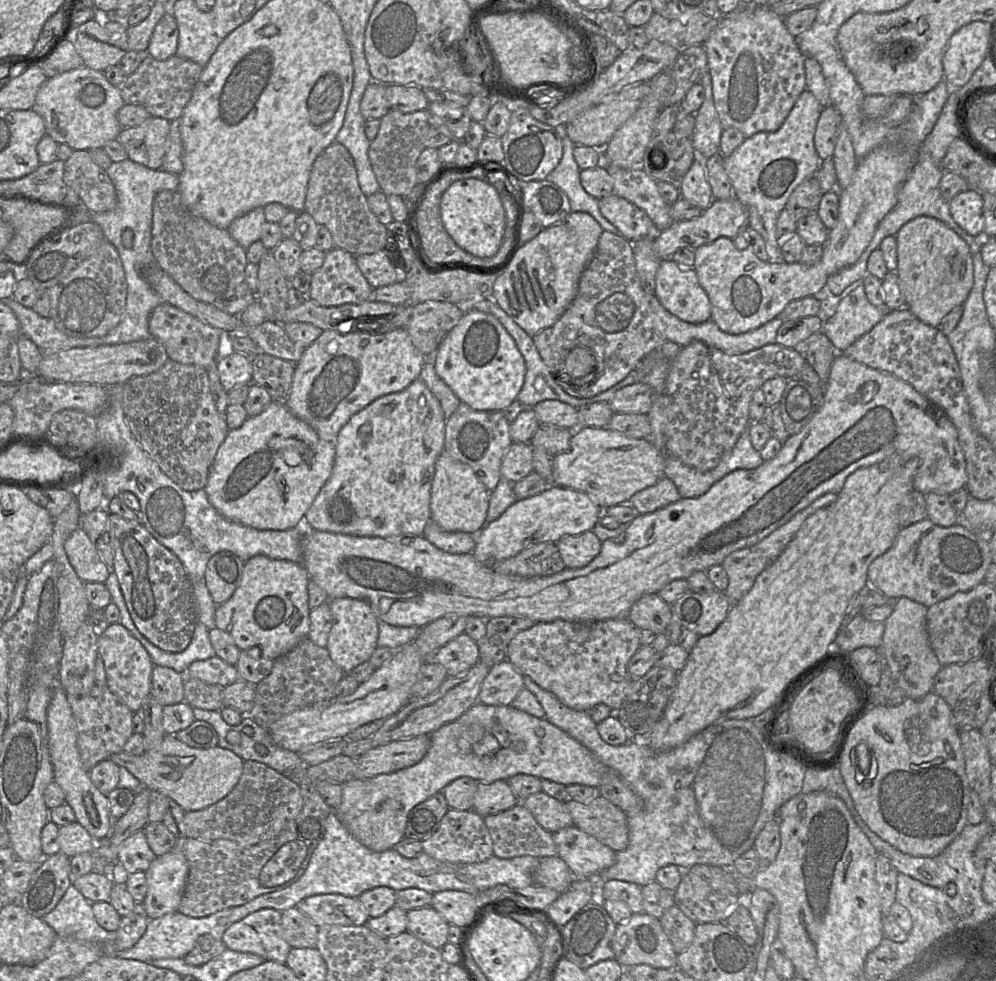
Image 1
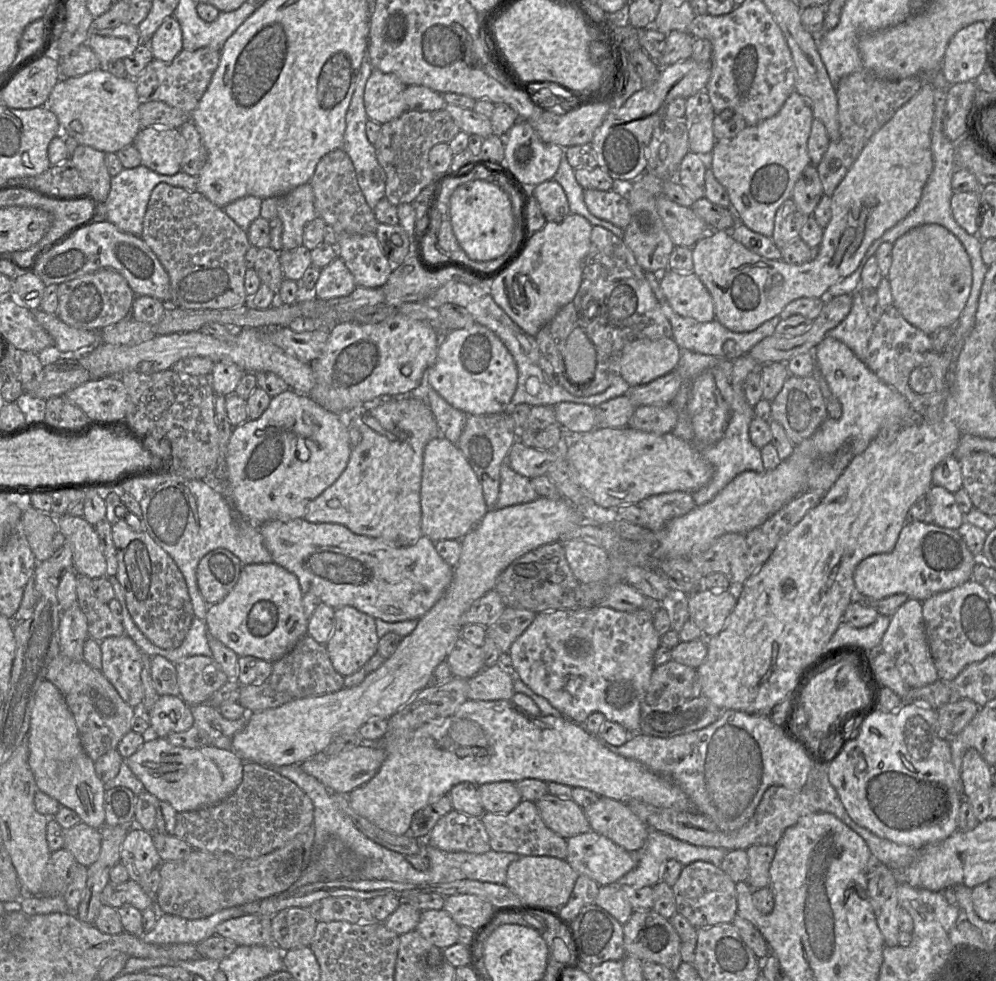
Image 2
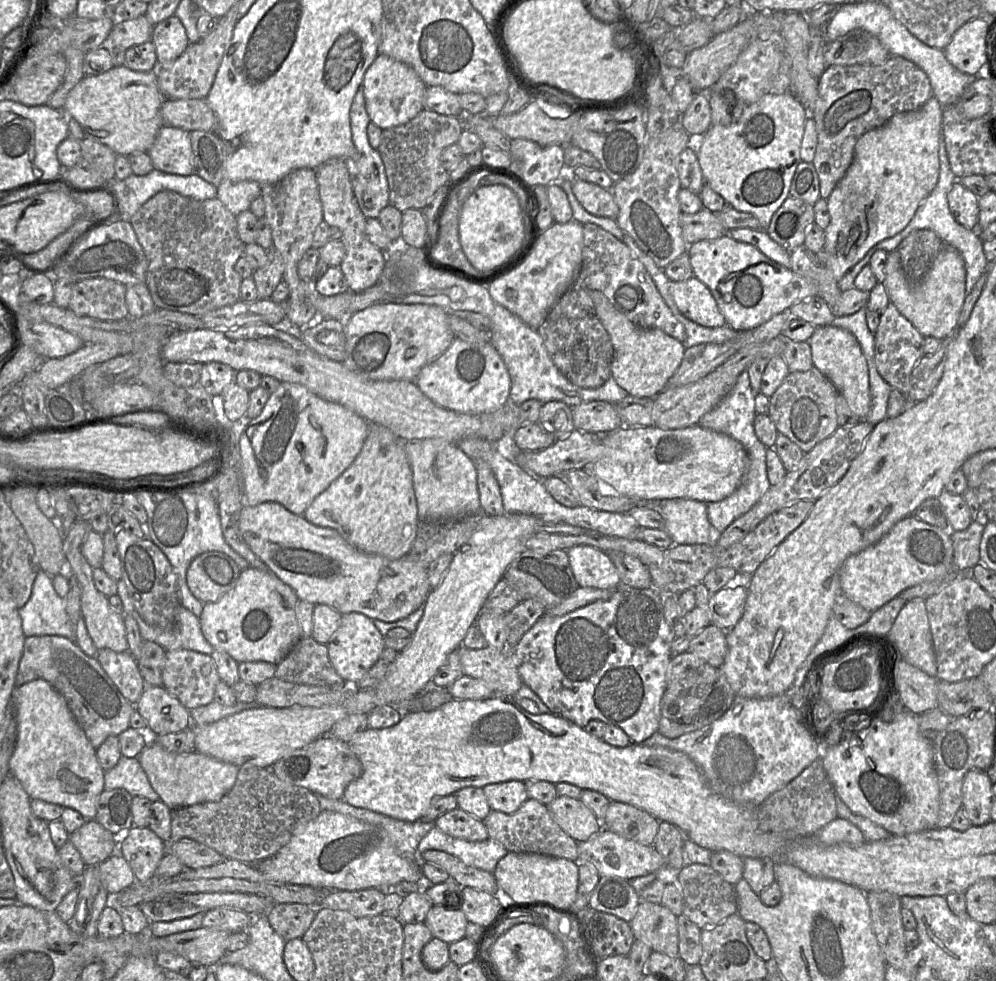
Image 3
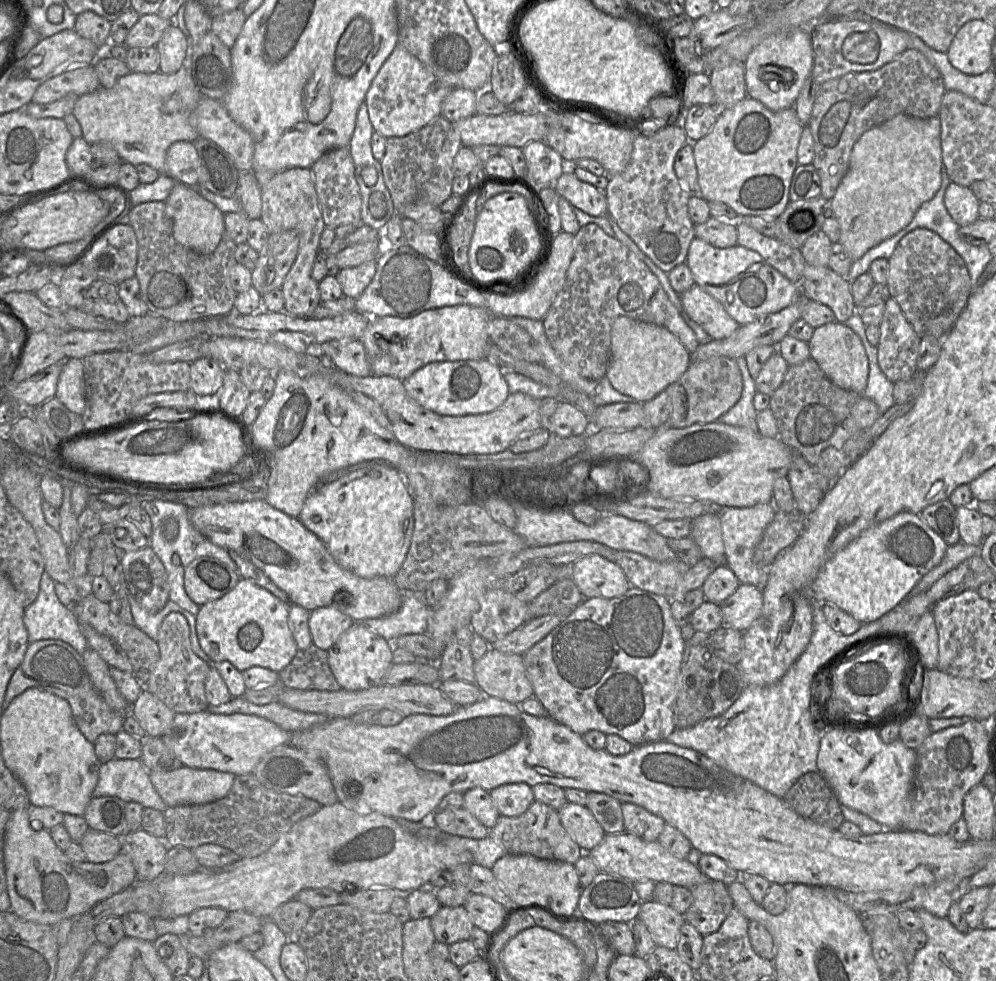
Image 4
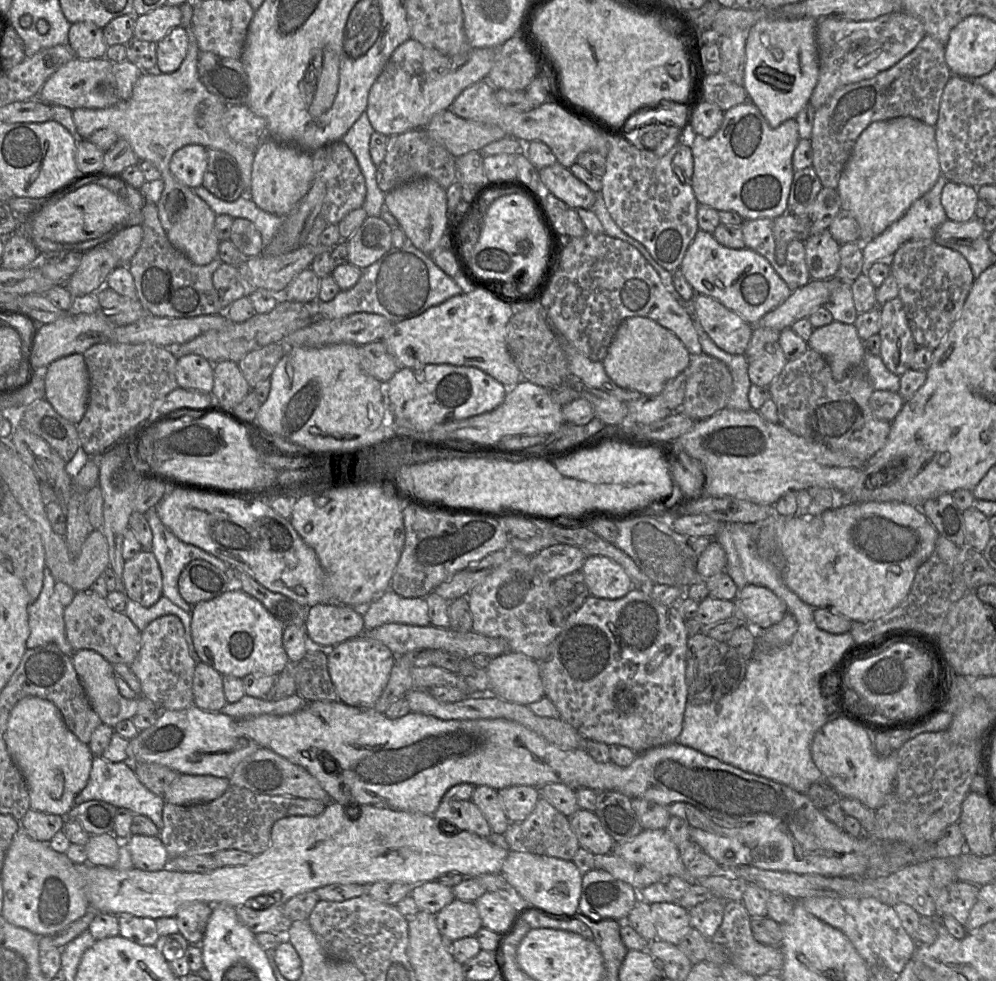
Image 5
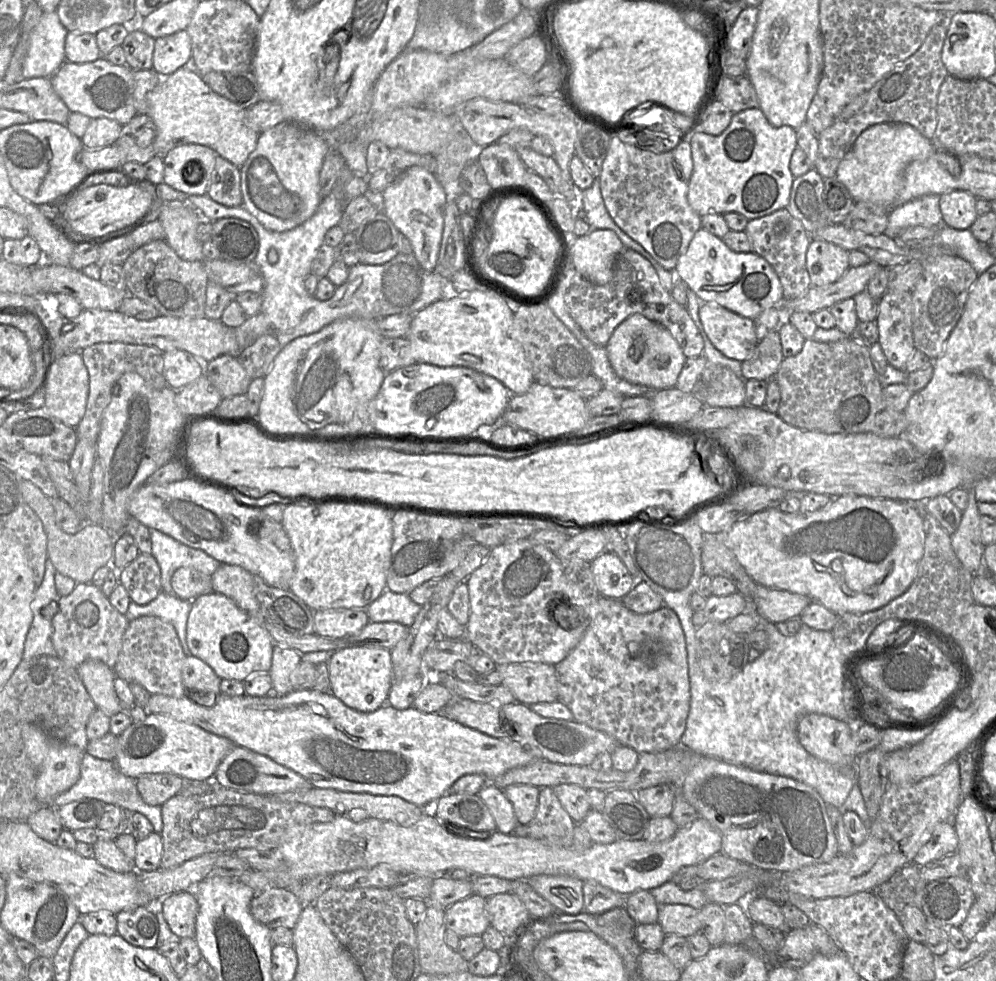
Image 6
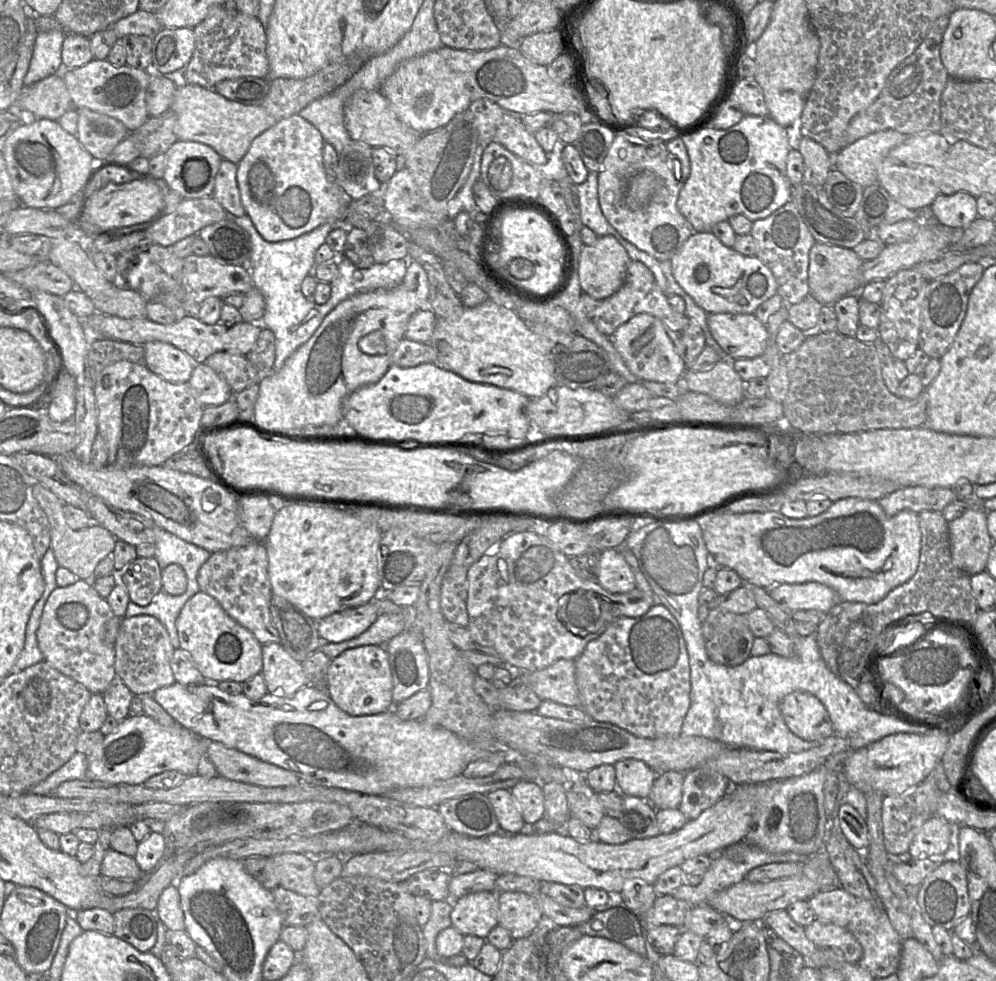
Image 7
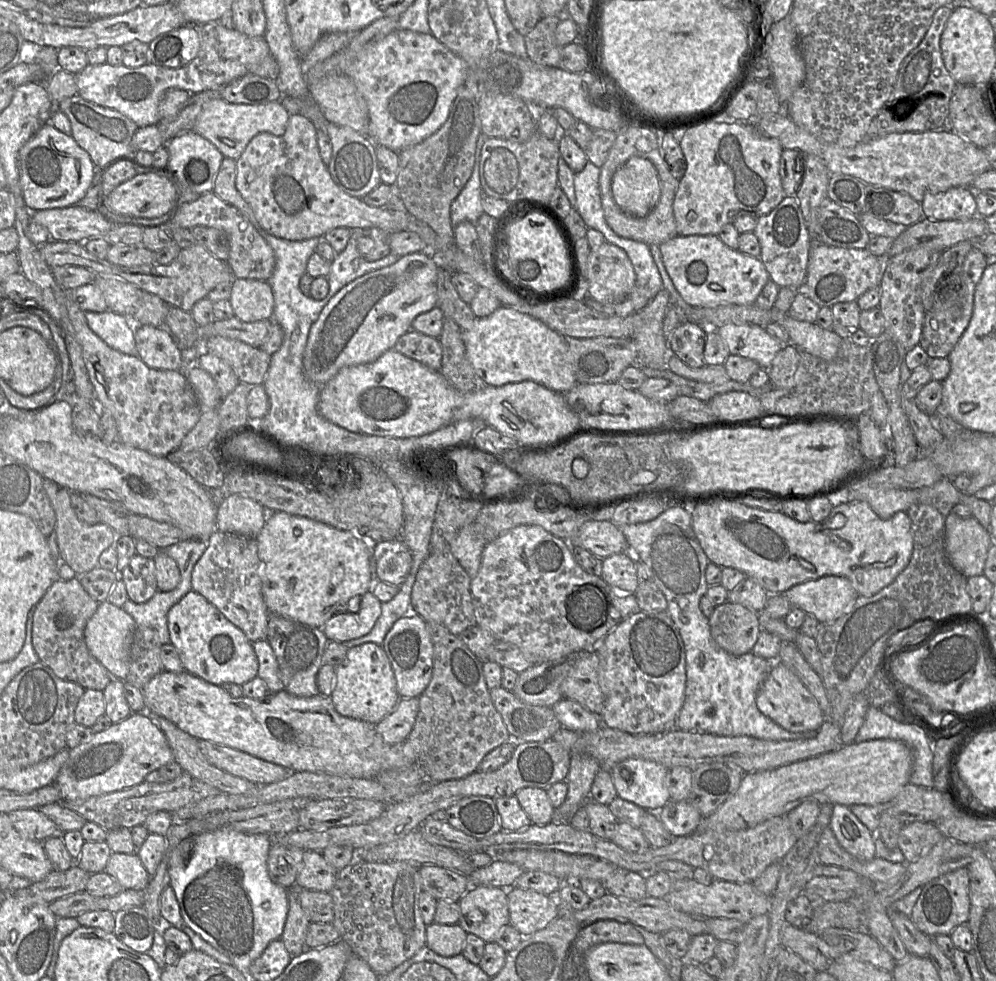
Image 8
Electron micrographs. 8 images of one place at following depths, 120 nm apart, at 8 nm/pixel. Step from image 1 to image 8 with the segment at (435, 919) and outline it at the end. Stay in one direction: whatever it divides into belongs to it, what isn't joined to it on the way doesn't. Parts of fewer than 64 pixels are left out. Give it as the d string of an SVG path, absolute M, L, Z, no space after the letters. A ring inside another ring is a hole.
M471 886L458 903L458 924L467 934L474 934L485 943L496 942L499 930L509 924L505 888Z

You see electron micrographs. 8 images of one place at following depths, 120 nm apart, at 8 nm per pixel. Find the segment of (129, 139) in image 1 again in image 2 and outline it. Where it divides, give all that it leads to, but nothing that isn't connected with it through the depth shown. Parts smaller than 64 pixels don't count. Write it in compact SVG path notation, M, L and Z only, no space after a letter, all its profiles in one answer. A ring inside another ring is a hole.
M166 125L140 129L133 144L141 156L141 165L161 175L181 171L185 140L178 129Z

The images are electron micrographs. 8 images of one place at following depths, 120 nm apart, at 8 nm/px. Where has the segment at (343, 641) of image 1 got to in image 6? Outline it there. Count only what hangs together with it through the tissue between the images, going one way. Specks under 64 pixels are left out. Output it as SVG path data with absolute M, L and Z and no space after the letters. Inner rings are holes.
M354 646L332 653L328 660L332 694L346 706L364 713L373 712L387 703L393 683L391 651L386 648Z

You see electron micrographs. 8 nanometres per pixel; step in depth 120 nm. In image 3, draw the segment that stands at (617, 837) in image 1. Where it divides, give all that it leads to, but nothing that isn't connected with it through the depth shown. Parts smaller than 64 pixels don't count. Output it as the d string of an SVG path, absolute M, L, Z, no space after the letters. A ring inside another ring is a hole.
M611 801L603 821L606 828L642 845L653 845L660 821L648 812L618 801Z

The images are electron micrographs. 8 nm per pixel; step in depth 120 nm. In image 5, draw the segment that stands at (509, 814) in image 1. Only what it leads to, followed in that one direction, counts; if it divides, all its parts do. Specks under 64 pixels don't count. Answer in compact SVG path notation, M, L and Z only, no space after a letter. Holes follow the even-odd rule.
M540 797L529 816L521 822L511 822L503 834L510 851L555 857L573 861L580 847L578 839L571 829L568 816L558 811L544 798Z

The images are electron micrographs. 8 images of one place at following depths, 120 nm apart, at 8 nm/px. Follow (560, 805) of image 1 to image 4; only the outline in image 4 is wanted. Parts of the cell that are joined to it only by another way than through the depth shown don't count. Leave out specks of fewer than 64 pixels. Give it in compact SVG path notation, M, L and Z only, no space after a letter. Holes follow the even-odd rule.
M567 801L558 811L561 824L584 852L589 852L606 833L585 805Z

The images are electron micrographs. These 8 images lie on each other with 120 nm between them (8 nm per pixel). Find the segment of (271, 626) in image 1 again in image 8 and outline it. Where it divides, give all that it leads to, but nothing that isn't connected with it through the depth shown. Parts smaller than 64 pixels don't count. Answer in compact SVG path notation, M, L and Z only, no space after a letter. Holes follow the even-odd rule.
M190 590L167 613L167 626L171 644L176 648L186 671L215 685L234 683L243 685L258 676L258 659L252 643L244 632L231 623L204 596Z

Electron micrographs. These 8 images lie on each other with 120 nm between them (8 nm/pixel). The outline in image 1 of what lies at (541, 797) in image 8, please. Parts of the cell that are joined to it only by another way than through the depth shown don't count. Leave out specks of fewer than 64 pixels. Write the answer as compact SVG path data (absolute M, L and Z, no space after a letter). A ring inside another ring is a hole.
M506 780L491 783L478 782L472 810L484 817L508 810L518 802L520 800L515 796Z

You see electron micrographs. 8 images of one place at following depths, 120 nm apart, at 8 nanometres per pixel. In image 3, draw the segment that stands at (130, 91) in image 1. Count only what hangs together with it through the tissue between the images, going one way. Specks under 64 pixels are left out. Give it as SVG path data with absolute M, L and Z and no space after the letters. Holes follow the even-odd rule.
M237 3L219 18L216 29L210 35L196 43L190 43L172 64L157 66L157 83L165 100L205 99L207 97L232 39L235 26L241 18Z

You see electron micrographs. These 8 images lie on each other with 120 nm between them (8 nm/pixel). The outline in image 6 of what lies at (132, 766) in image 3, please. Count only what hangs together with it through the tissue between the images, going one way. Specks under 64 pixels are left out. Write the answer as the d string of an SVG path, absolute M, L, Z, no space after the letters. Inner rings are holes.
M84 753L81 761L79 780L71 788L57 795L53 800L53 806L58 808L59 806L82 798L92 798L106 804L113 804L121 807L125 812L142 813L153 825L153 832L162 832L163 821L161 806L151 806L145 803L138 791L136 779L123 774L112 760L103 760Z

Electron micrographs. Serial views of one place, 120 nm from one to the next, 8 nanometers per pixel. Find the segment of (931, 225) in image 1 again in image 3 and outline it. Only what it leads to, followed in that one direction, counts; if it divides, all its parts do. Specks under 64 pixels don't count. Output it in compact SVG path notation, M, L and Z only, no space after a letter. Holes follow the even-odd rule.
M943 242L943 246L930 269L918 283L907 281L898 251L889 252L883 284L890 302L923 337L934 337L943 340L949 335L955 334L966 297L965 264L956 248Z

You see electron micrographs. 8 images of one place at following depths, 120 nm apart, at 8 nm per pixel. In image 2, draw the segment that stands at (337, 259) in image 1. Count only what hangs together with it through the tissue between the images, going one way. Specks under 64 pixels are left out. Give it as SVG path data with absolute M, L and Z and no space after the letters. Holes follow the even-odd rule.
M340 257L321 269L314 293L316 297L327 300L348 296L357 287L352 273Z

